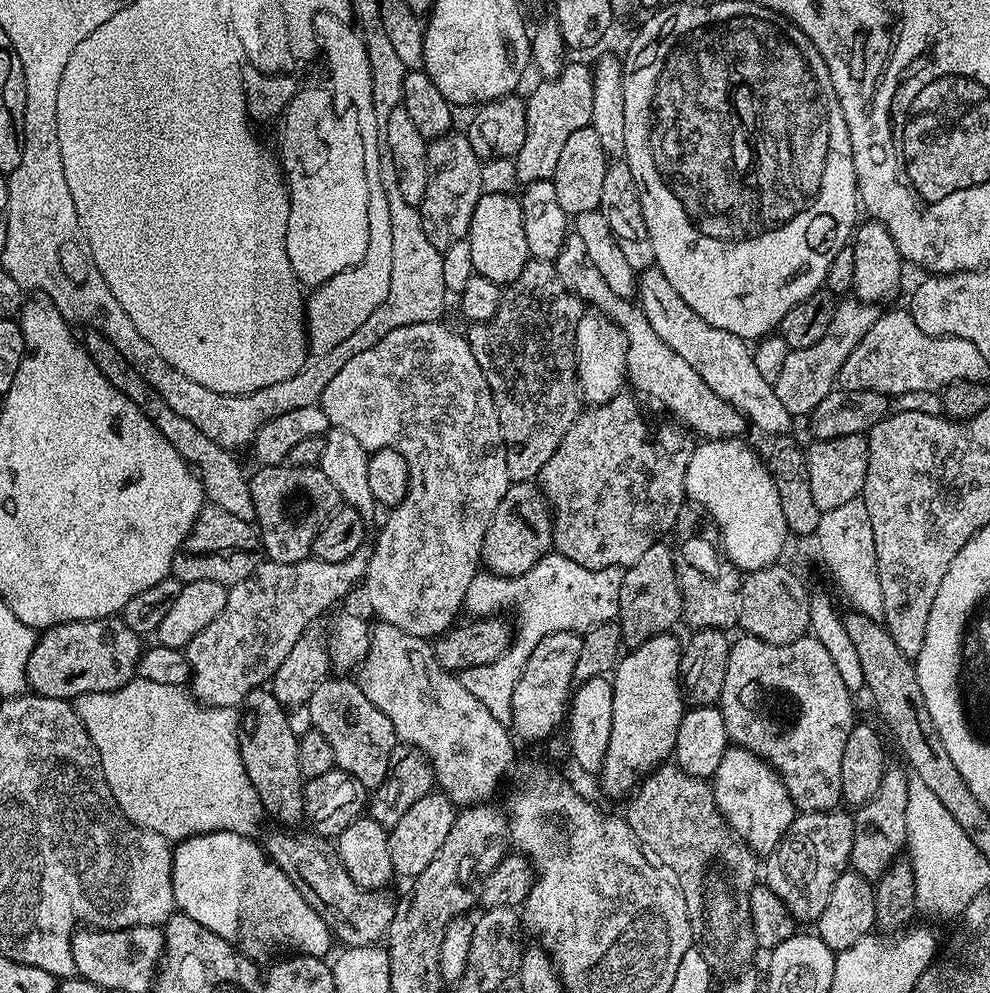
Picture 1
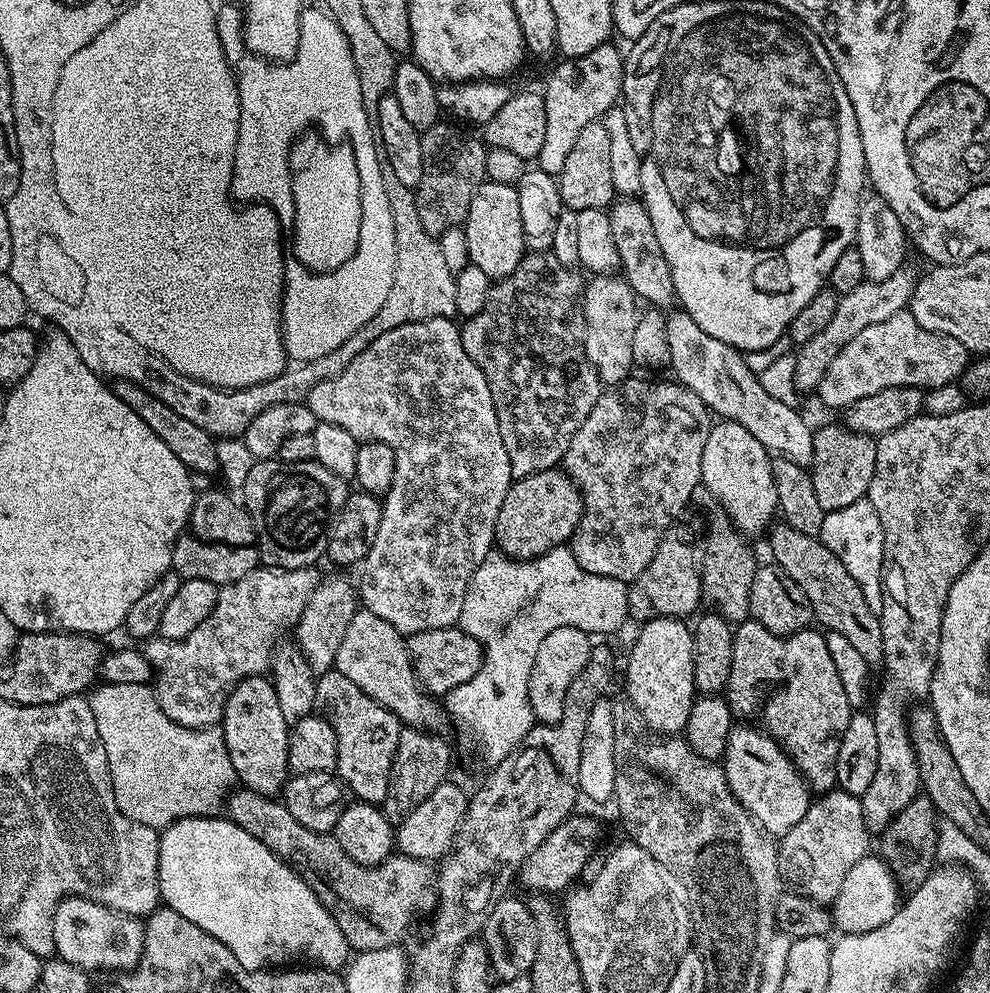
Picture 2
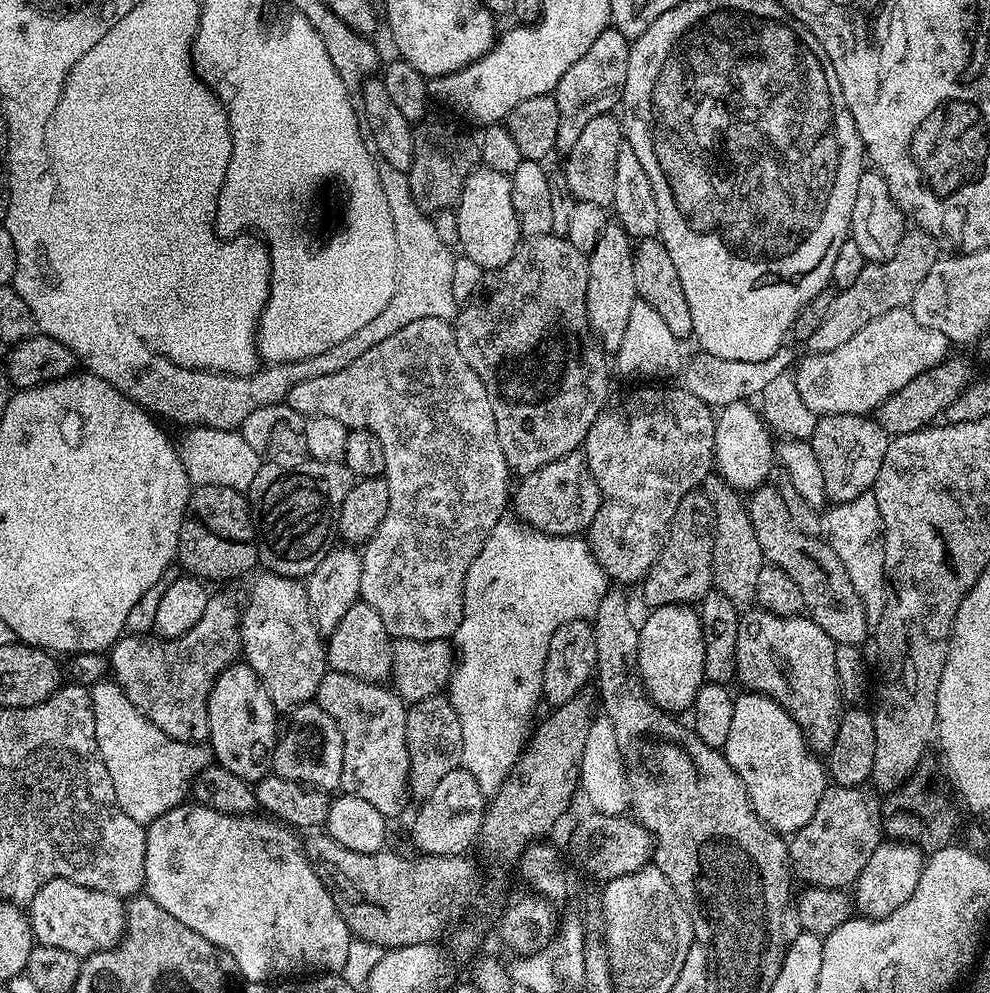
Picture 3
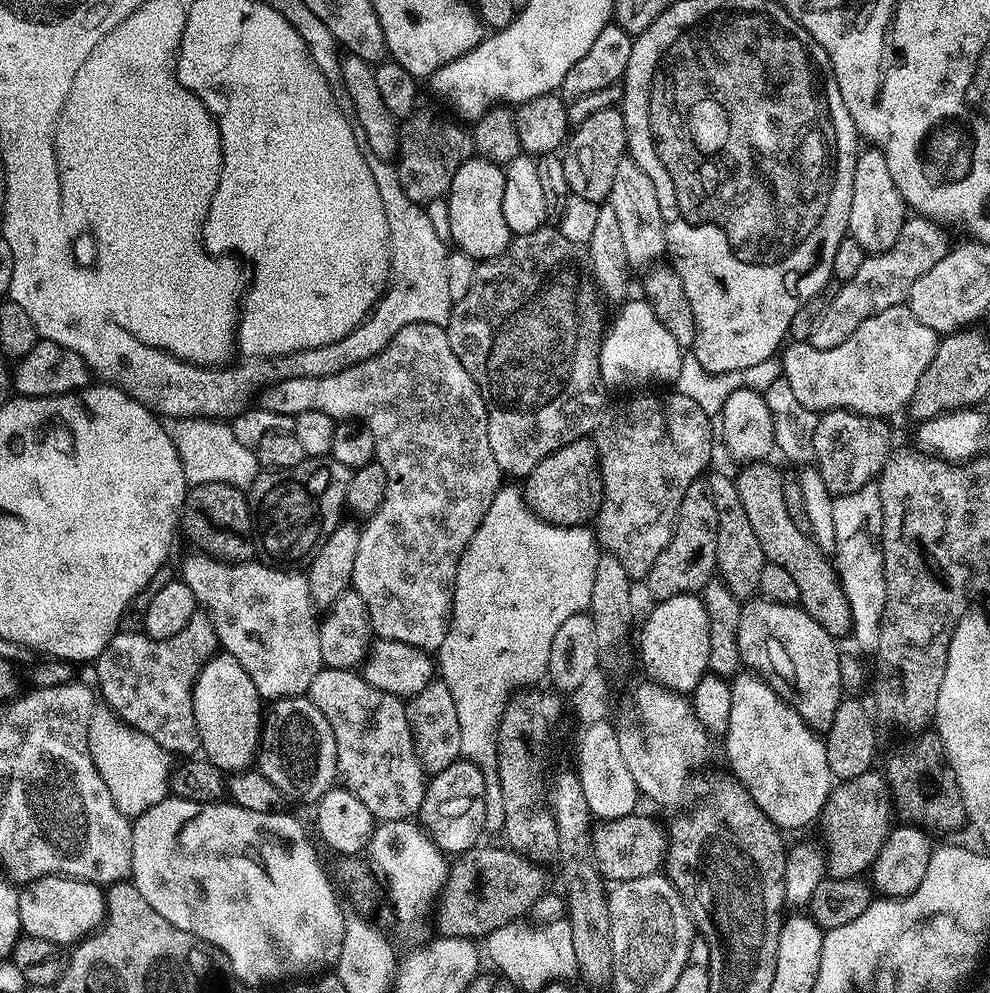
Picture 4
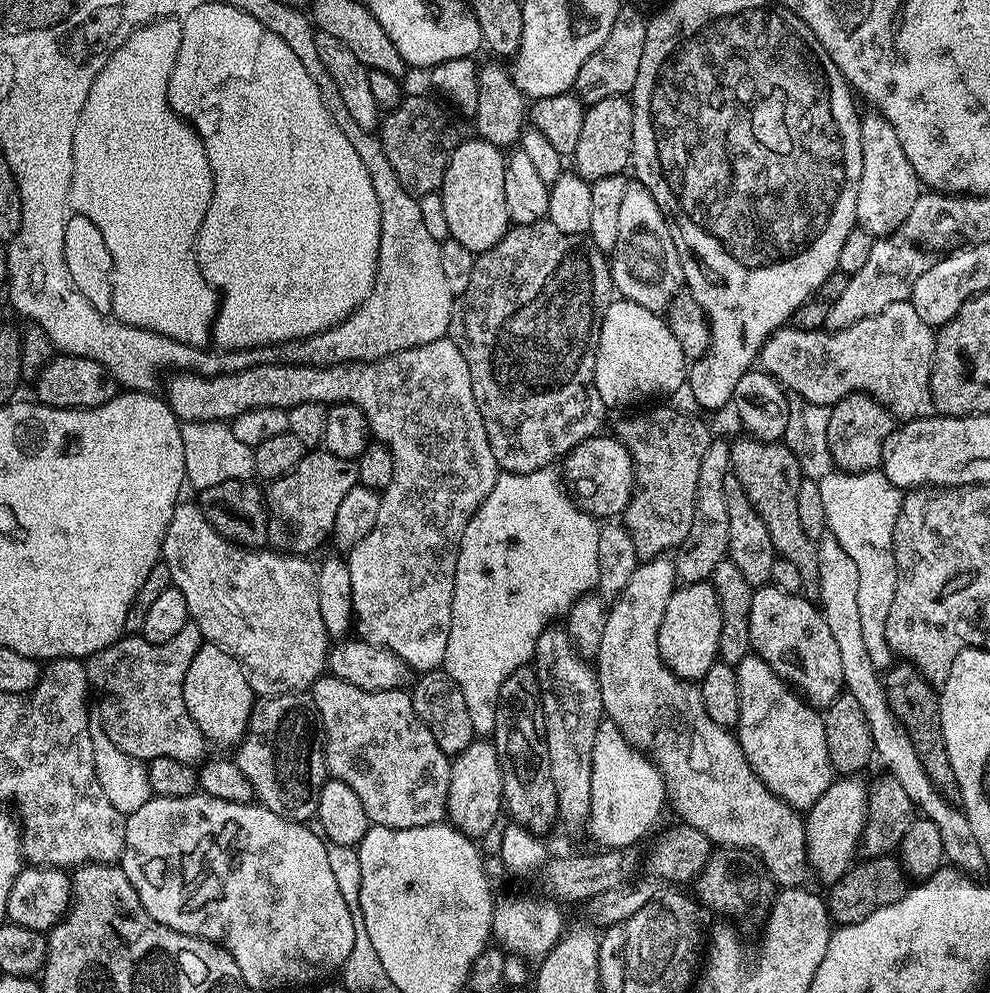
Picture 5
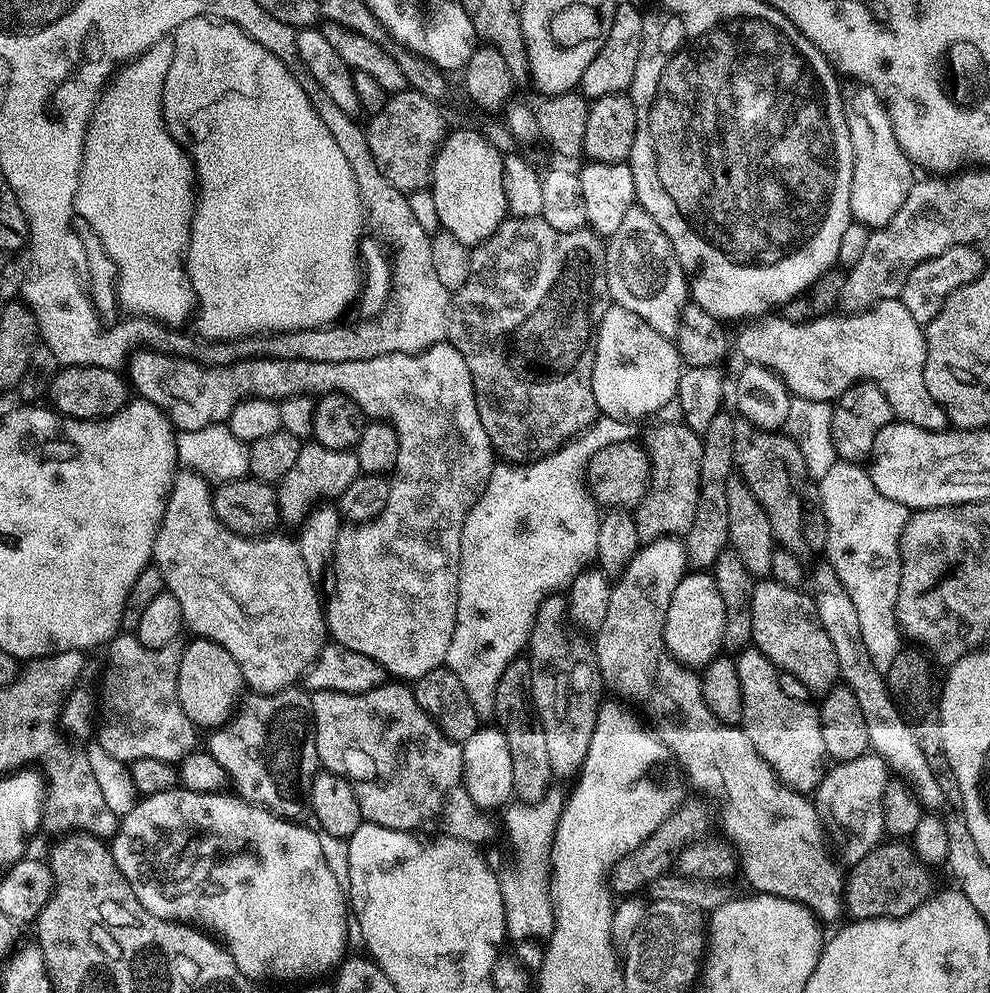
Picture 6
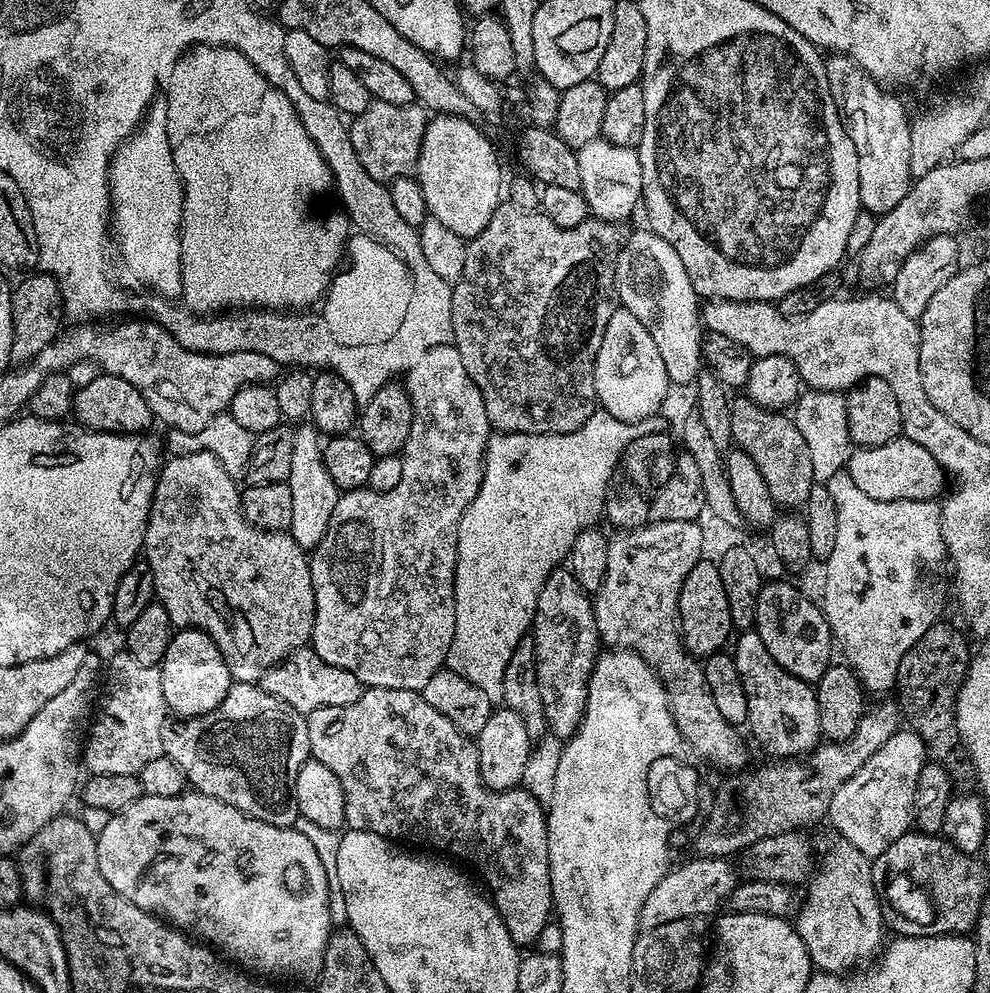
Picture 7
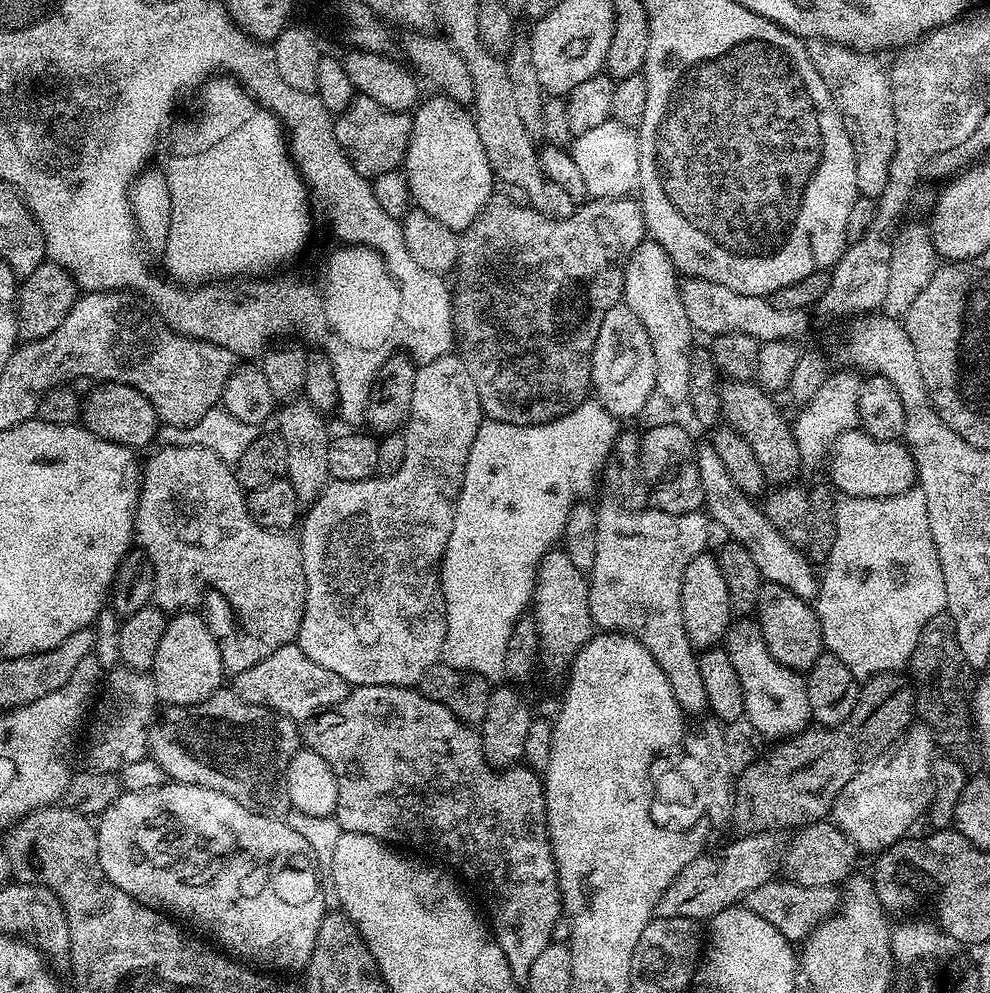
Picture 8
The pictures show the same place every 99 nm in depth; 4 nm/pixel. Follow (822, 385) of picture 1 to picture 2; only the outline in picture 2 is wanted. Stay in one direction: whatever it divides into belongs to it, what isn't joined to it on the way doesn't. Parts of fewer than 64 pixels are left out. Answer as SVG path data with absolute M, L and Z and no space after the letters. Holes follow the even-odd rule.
M902 267L890 278L881 280L865 279L864 283L854 286L854 290L843 293L837 302L837 309L829 323L805 344L799 345L795 353L794 382L801 393L819 389L822 374L826 374L826 366L838 358L842 346L851 342L866 326L874 326L874 322L886 322L894 314L905 311L911 305L912 291L916 288L914 276Z

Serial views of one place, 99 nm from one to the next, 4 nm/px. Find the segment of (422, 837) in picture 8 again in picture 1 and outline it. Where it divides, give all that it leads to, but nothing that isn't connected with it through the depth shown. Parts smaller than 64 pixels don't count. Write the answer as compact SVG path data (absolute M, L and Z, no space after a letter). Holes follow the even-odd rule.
M325 678L310 694L306 705L310 710L310 722L315 732L322 734L322 738L330 742L330 747L334 750L336 767L358 778L358 782L362 782L364 788L371 790L378 787L382 778L386 778L388 767L392 764L392 751L398 746L396 731L394 726L390 726L390 718L386 718L386 714L382 714L382 710L378 710L378 706L374 706L374 702L366 698L366 694L362 694L359 683L355 679L336 679L340 680Z

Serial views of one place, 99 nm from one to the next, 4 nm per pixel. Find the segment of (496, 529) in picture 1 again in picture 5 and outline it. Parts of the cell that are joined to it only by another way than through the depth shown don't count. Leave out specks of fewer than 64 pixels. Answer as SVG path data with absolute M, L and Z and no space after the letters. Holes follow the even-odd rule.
M604 435L586 438L562 460L562 483L567 488L568 495L580 509L598 520L619 517L635 488L635 468L629 451L617 437Z

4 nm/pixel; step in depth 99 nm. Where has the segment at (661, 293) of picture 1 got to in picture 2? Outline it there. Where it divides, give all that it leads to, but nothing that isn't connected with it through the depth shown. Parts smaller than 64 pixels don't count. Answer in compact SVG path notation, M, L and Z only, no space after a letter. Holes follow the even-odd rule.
M682 310L667 313L665 328L666 346L670 346L670 368L676 371L675 379L685 388L694 390L709 412L746 426L746 430L750 430L773 457L803 466L811 465L813 425L808 425L793 405L778 402L778 398L770 398L770 394L762 390L759 375L744 361L747 360L745 353L731 348L726 342L718 342L718 338L710 338L710 334L706 334L706 330Z

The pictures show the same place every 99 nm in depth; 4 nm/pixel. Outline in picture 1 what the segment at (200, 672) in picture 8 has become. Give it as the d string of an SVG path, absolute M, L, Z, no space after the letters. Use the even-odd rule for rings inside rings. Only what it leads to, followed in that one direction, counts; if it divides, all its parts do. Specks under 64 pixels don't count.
M261 686L248 693L244 698L240 717L240 753L242 766L258 794L260 804L265 813L273 816L275 823L280 826L296 826L304 820L304 775L298 770L298 737L290 730L288 712L280 704L267 687Z

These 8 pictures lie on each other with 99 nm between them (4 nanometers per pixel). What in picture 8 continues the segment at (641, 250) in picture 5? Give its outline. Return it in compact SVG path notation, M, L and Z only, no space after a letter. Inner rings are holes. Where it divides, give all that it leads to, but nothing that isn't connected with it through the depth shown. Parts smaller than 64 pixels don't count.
M644 242L628 258L623 272L623 303L638 318L638 322L642 322L654 350L656 392L676 404L683 405L690 394L694 329L680 297L682 284L676 268L660 244Z

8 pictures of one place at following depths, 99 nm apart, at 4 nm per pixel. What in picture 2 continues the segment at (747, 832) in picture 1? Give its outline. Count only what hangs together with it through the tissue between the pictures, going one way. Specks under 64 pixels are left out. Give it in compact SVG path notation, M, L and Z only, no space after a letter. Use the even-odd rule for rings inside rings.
M733 727L722 757L722 767L732 796L738 798L741 806L769 836L785 836L790 830L794 830L794 825L802 819L802 814L806 814L810 803L808 785L780 747L780 741L772 739L759 727Z

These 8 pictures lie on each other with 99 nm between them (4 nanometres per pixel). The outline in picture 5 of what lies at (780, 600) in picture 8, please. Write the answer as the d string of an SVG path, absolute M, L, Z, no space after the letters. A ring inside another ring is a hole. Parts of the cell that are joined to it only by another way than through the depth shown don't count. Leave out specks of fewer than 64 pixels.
M775 586L755 589L750 602L750 642L752 652L761 656L770 666L770 670L781 676L785 684L795 689L811 707L823 710L845 691L840 651L830 635L830 626L826 626L819 607L809 597Z

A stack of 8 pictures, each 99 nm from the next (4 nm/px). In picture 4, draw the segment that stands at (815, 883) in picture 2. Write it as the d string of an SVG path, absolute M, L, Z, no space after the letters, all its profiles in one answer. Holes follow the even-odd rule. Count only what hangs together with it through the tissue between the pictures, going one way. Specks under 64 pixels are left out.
M873 770L858 778L839 781L828 796L822 813L823 823L832 824L832 841L826 844L826 872L833 880L863 877L878 858L894 827L894 799L887 779Z

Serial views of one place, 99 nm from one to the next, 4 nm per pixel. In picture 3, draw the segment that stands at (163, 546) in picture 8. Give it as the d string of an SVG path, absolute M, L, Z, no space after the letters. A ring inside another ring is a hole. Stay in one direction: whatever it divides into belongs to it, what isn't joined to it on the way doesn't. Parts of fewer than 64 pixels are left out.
M263 575L255 577L257 580L248 588L248 601L244 608L242 604L239 609L242 660L258 674L277 710L287 714L299 704L307 704L315 697L318 682L322 682L325 672L329 671L326 644L312 620L307 587L299 579L290 576Z

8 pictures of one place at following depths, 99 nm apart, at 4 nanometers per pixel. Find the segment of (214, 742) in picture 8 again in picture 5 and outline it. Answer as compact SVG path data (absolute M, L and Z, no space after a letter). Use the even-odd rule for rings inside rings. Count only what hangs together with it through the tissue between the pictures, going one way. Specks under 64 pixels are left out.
M311 695L257 699L252 705L246 734L235 752L238 770L250 778L253 797L263 807L282 818L297 822L308 822L315 817L320 788L329 779L330 773L324 757L320 715L316 713Z

